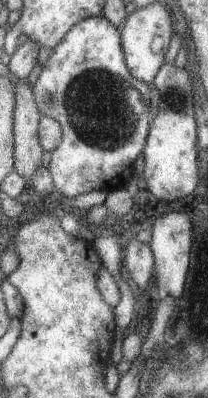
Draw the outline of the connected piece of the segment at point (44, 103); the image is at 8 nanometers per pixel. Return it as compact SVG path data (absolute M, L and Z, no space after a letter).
M102 16L79 21L65 34L43 64L32 87L38 110L54 118L62 130L59 146L49 152L46 165L53 186L64 199L89 191L112 191L127 184L138 167L149 128L150 85L137 80L126 67L117 29Z

